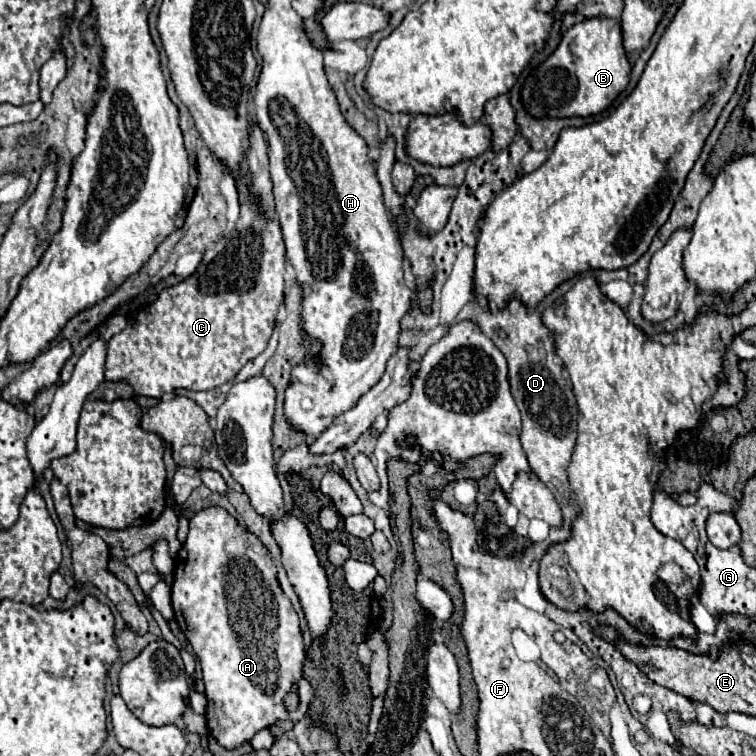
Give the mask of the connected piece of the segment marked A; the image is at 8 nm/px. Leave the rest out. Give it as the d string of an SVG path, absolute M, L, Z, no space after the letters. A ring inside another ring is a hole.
M207 508L195 514L191 520L189 536L183 544L183 554L175 558L175 582L171 586L171 602L175 620L193 646L205 682L207 698L207 730L219 746L233 750L249 742L259 730L269 728L277 720L301 720L311 702L311 686L303 674L303 636L299 630L299 618L289 598L283 594L277 582L277 570L267 548L245 528L237 524L223 508ZM291 686L299 686L299 708L289 712L283 698Z

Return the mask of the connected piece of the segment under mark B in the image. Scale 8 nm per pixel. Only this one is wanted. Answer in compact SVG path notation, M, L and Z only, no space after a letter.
M587 18L563 34L557 50L537 66L523 84L523 104L529 114L541 118L591 116L603 112L629 84L631 60L621 40L621 24L615 18Z

